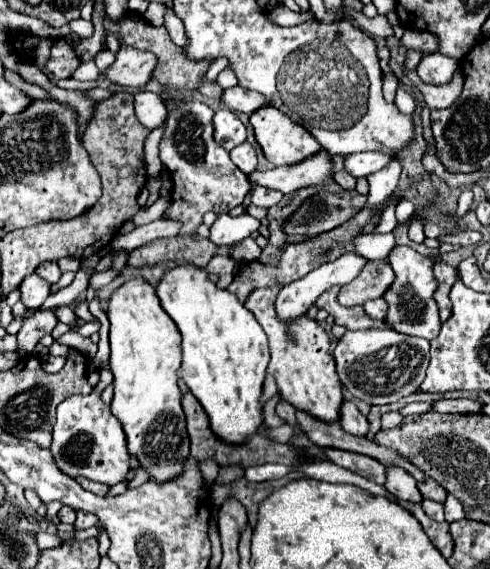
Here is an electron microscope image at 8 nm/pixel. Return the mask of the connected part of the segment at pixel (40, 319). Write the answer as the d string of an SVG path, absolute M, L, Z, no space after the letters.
M37 309L33 317L25 319L21 331L17 333L17 353L19 355L33 355L35 345L39 343L39 339L45 333L51 333L55 325L57 325L57 319L55 319L53 309L49 309L49 311L39 311Z

